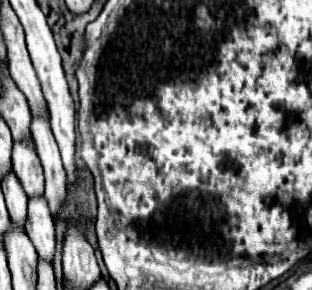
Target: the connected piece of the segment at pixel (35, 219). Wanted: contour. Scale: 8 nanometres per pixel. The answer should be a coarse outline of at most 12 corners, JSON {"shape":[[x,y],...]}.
{"shape":[[46,197],[28,199],[26,233],[40,257],[54,257],[54,221]]}

